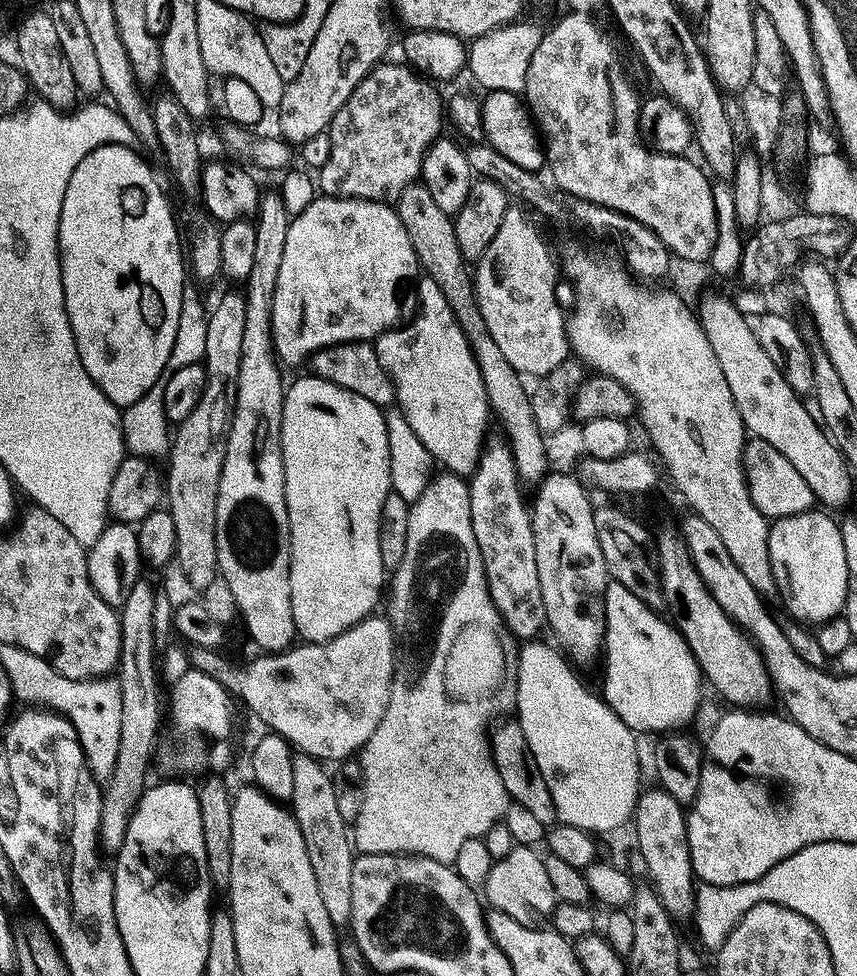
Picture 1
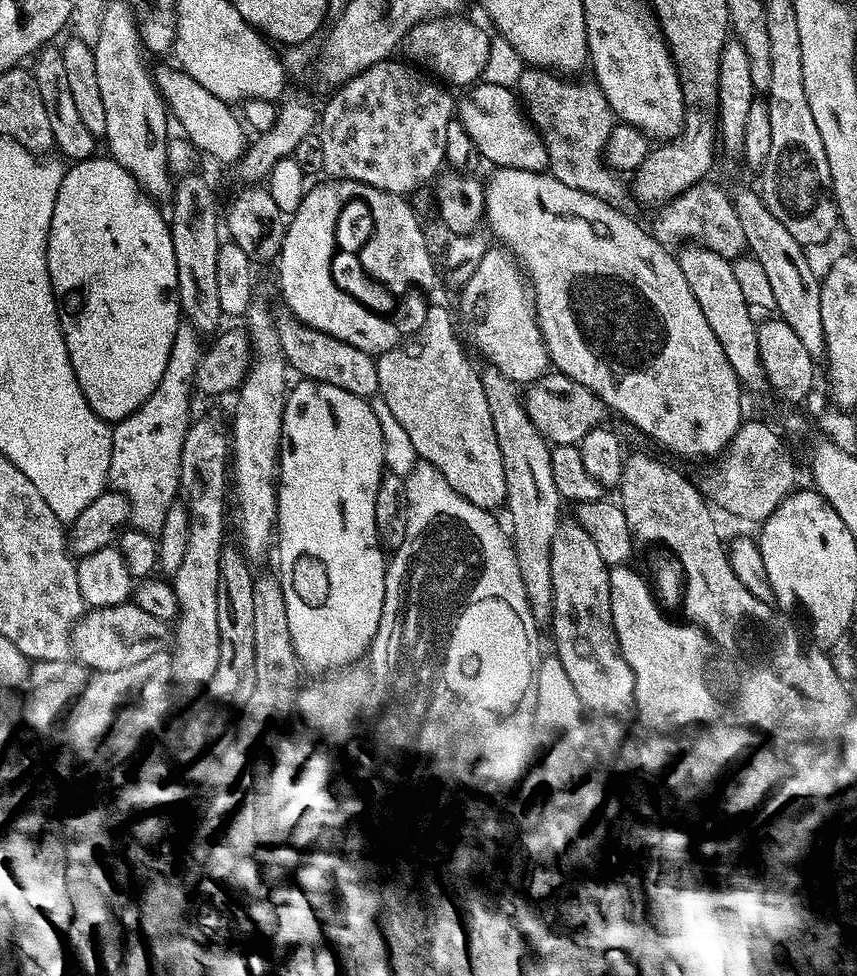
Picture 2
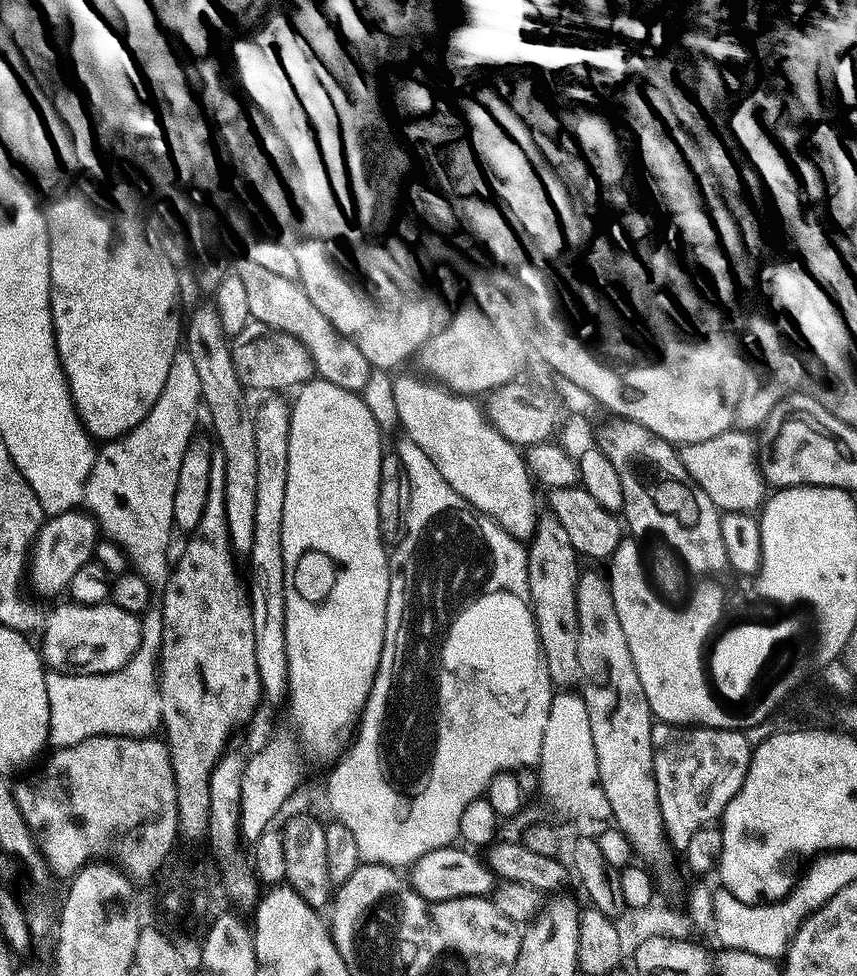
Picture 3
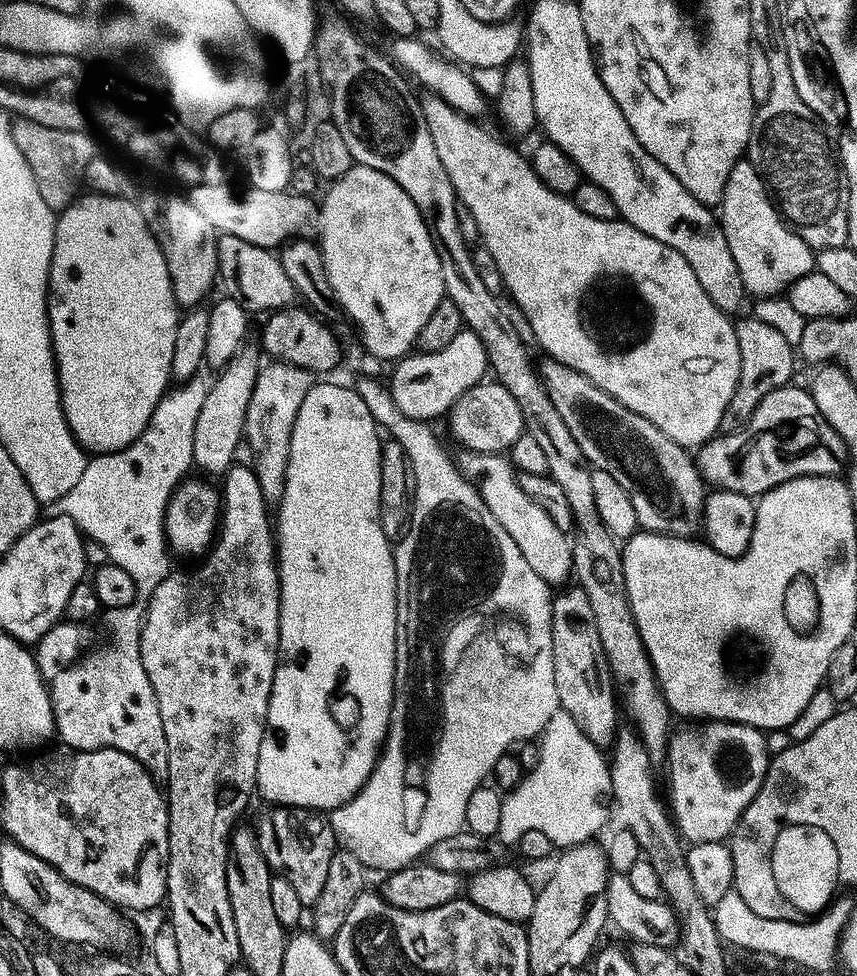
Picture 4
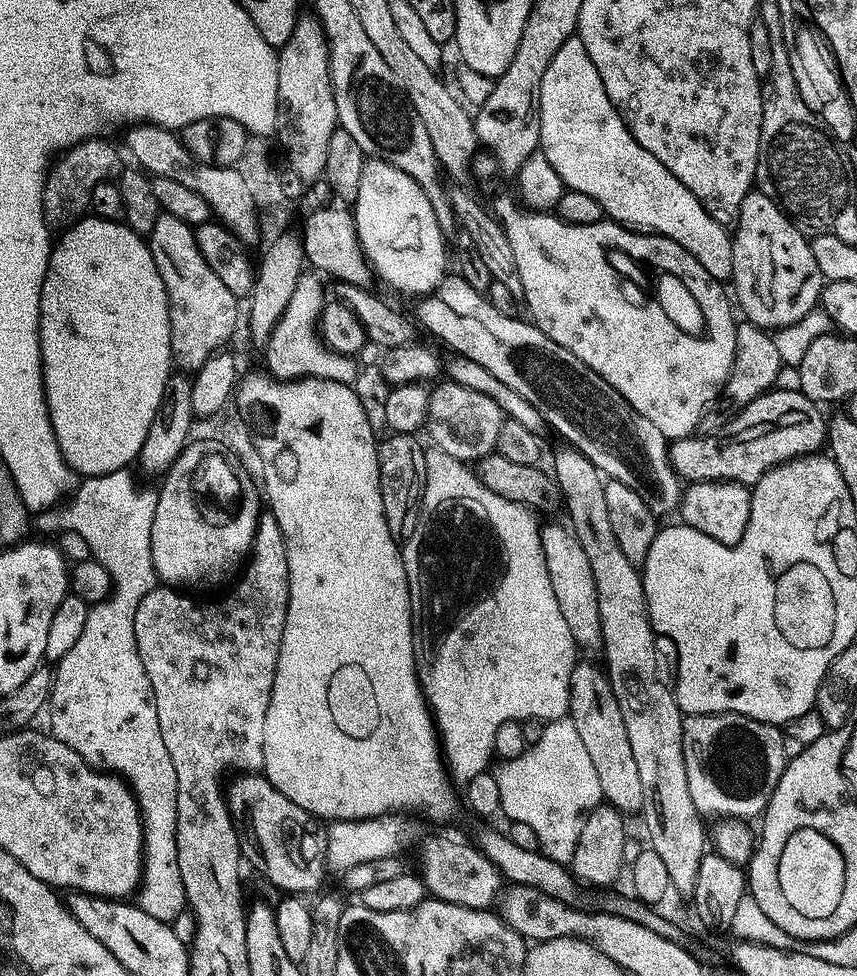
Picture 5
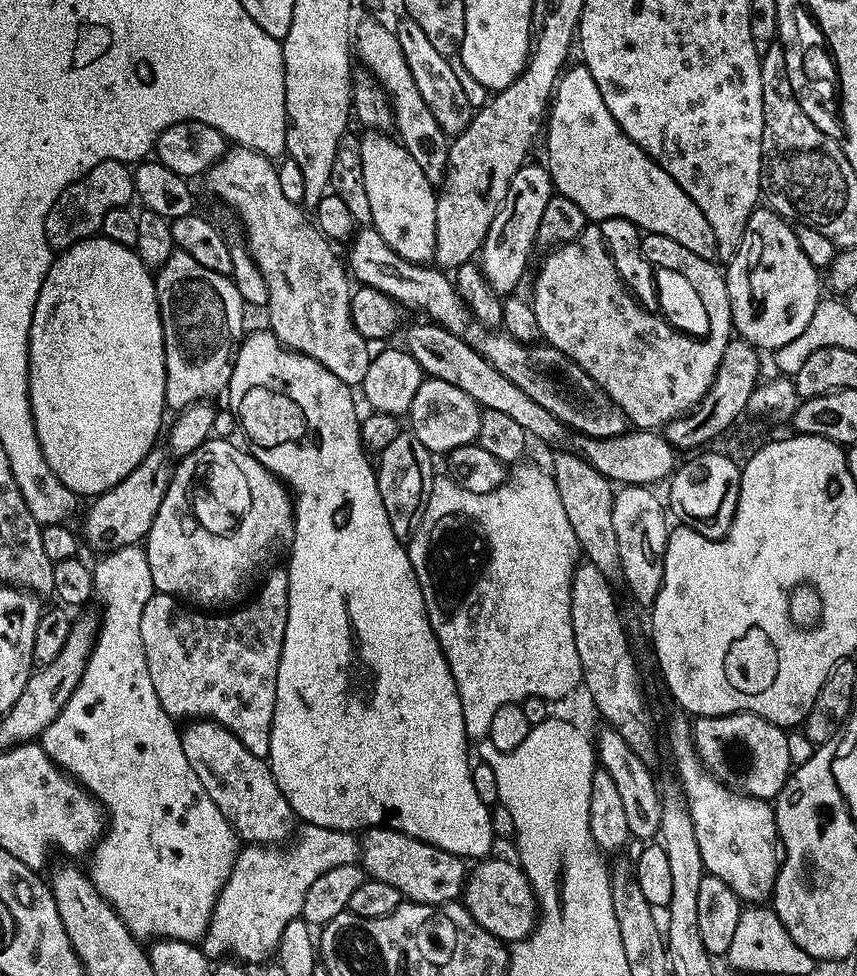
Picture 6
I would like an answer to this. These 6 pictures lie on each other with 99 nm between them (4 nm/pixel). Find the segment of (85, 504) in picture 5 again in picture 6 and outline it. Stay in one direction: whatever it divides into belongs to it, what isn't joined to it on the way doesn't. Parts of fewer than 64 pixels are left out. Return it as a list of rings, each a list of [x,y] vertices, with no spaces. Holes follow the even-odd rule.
[[[140,546],[117,548],[109,553],[109,556],[94,568],[95,595],[108,609],[105,610],[104,620],[102,618],[102,623],[99,625],[95,648],[89,658],[88,668],[77,692],[70,698],[69,704],[61,710],[60,717],[44,732],[42,743],[48,757],[73,780],[77,780],[99,802],[106,813],[106,831],[90,856],[90,861],[92,860],[90,875],[101,896],[124,919],[124,925],[132,931],[132,935],[141,941],[181,940],[183,944],[196,944],[203,936],[205,939],[209,935],[215,906],[231,877],[236,860],[240,856],[242,841],[232,823],[222,814],[222,810],[218,810],[218,806],[214,806],[214,802],[210,798],[210,794],[206,794],[202,782],[198,782],[198,774],[194,774],[194,770],[190,766],[190,758],[186,758],[184,753],[184,741],[178,728],[176,732],[177,721],[164,713],[164,707],[158,698],[158,690],[154,690],[154,678],[150,678],[150,666],[146,662],[146,646],[142,646],[142,614],[144,607],[151,602],[153,596],[157,595],[157,590],[154,586],[154,574],[150,574],[148,553]]]

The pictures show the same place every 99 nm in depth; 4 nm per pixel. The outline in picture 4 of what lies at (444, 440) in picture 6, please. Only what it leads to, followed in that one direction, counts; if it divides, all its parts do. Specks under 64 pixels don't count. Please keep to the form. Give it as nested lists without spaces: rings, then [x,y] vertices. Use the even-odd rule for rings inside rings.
[[[485,382],[478,385],[474,390],[467,392],[452,407],[446,424],[452,427],[453,438],[464,447],[464,450],[477,452],[480,456],[499,456],[501,454],[511,453],[512,447],[518,442],[518,438],[526,435],[522,406],[518,406],[518,402],[514,402],[514,394],[510,394],[510,390],[506,390],[506,386],[502,386],[498,382]]]

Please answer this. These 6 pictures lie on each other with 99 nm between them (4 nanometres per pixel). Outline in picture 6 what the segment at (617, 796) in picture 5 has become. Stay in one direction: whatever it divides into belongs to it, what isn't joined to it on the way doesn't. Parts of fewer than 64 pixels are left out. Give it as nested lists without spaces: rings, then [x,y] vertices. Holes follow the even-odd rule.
[[[611,726],[605,727],[604,730],[600,741],[597,739],[594,744],[599,767],[606,774],[610,774],[610,778],[614,778],[614,783],[618,786],[618,794],[625,806],[632,836],[640,842],[655,841],[662,826],[662,791],[656,786],[656,780],[648,769],[649,765],[629,746],[626,738],[622,738],[622,734],[618,734]]]

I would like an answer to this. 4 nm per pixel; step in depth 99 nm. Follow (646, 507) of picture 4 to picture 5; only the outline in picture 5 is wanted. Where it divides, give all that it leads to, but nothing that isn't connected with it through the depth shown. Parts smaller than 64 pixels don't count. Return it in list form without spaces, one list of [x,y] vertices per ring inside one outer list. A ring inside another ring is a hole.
[[[463,278],[452,279],[445,279],[439,290],[419,301],[420,309],[415,316],[419,327],[453,348],[455,355],[470,358],[470,362],[490,370],[514,394],[522,394],[530,406],[544,415],[549,429],[553,428],[564,442],[590,458],[601,476],[630,486],[643,498],[653,516],[663,518],[671,512],[679,513],[686,488],[674,470],[668,453],[670,442],[662,430],[650,418],[642,418],[614,386],[595,376],[535,323],[515,320],[512,314],[495,308],[485,293],[474,290]]]

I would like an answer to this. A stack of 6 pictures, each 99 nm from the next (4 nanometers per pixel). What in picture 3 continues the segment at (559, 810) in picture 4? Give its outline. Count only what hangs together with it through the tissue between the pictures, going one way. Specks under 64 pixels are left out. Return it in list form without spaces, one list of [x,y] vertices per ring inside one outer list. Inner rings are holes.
[[[564,690],[553,695],[550,722],[546,722],[546,738],[542,746],[542,758],[538,765],[540,791],[543,798],[556,808],[581,816],[584,820],[612,820],[610,802],[600,786],[598,754],[594,750],[594,734],[590,734],[590,714],[586,710],[583,695],[571,696]]]

